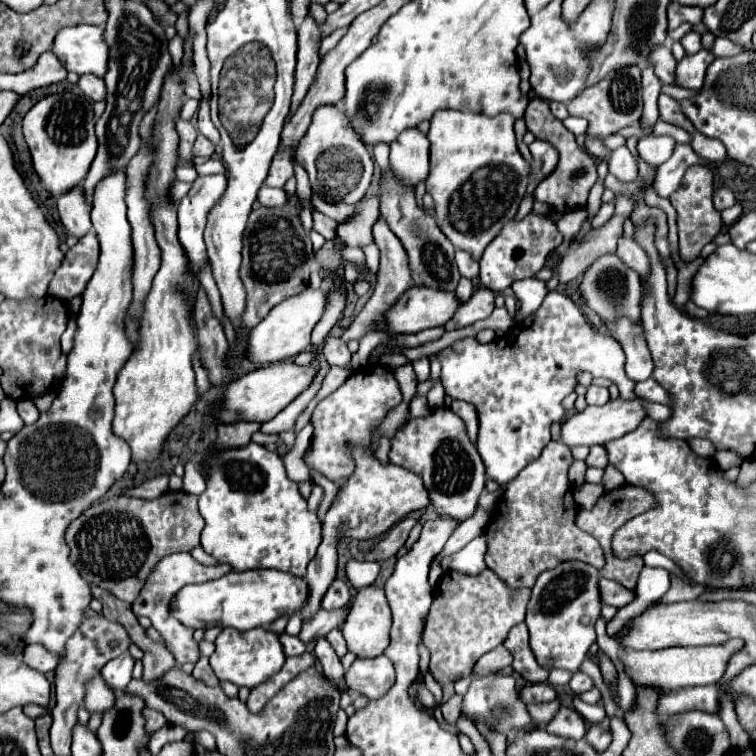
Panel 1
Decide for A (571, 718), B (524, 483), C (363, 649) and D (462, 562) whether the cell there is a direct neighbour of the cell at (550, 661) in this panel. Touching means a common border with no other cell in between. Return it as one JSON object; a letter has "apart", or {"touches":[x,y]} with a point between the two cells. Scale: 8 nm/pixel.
{"A":"apart","B":{"touches":[563,561]},"C":"apart","D":"apart"}

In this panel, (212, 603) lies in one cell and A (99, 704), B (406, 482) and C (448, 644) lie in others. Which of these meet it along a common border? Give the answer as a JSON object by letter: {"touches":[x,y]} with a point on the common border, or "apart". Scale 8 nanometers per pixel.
{"A":"apart","B":{"touches":[306,595]},"C":"apart"}

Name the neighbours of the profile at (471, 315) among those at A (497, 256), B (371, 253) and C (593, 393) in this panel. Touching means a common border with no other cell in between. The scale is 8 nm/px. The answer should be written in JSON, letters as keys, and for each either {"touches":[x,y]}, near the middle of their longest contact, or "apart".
{"A":{"touches":[489,289]},"B":"apart","C":"apart"}

